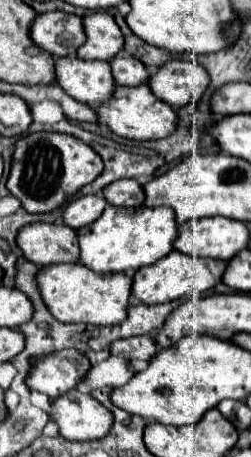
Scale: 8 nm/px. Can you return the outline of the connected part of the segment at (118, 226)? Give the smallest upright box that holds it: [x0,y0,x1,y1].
[76,204,178,274]

